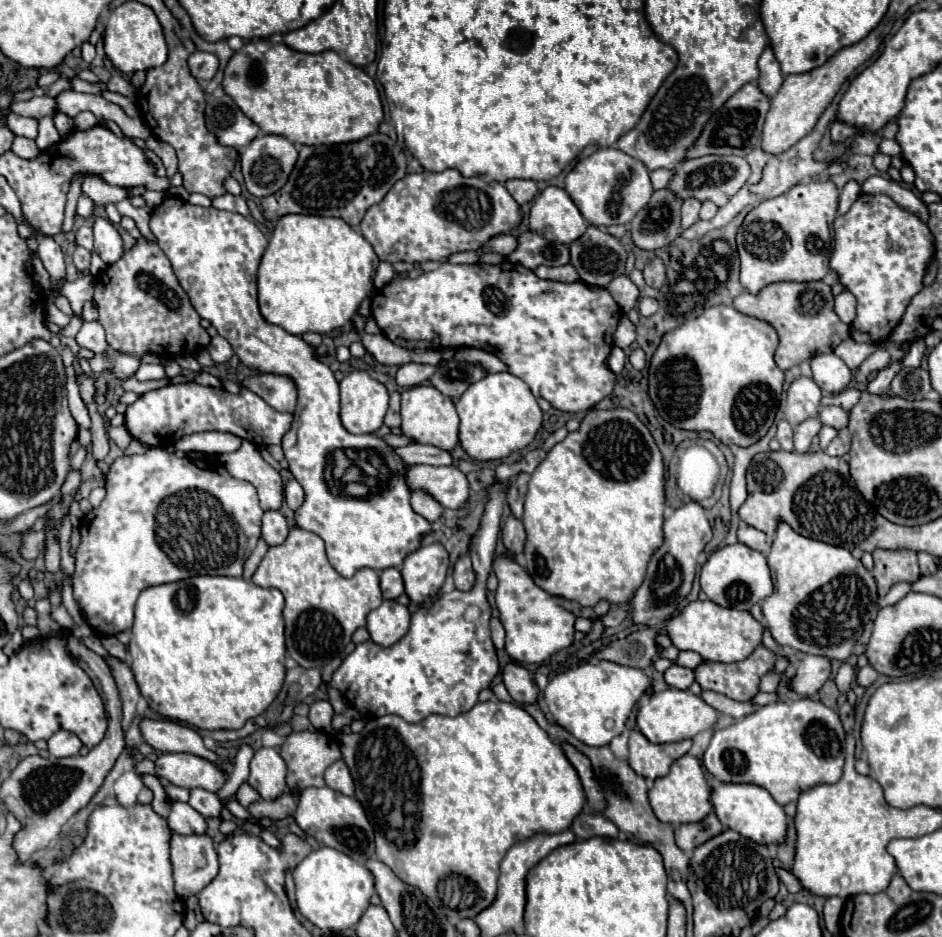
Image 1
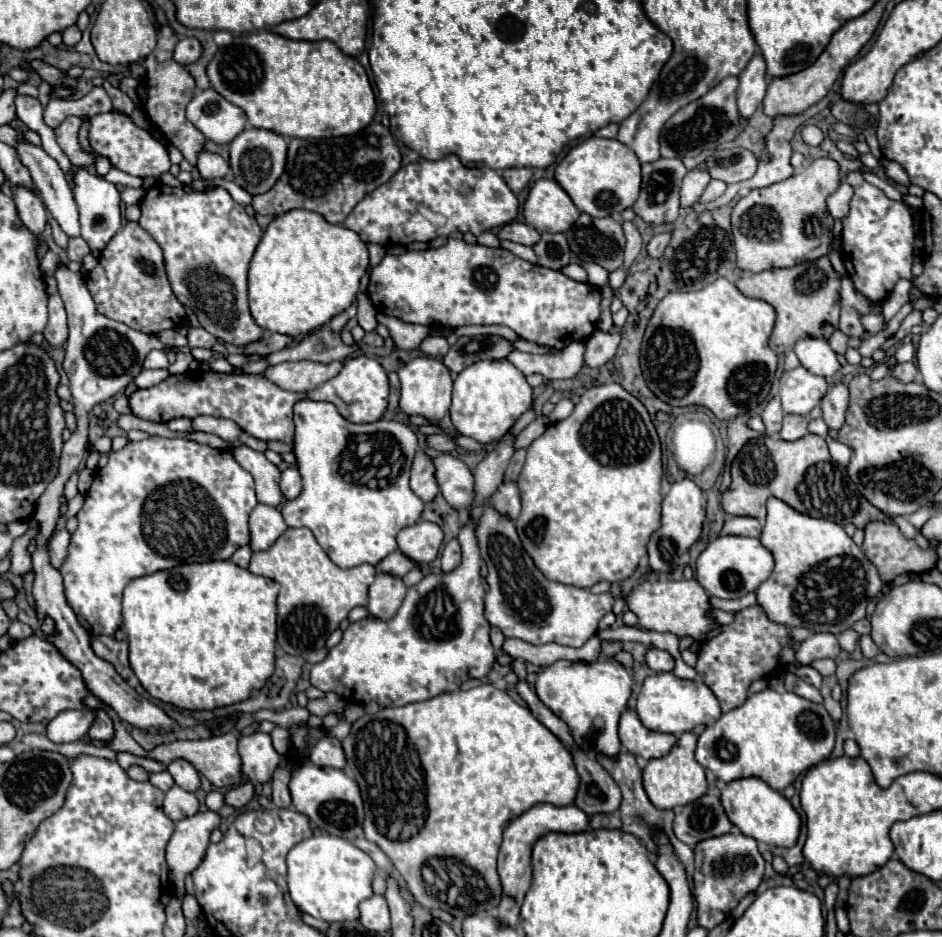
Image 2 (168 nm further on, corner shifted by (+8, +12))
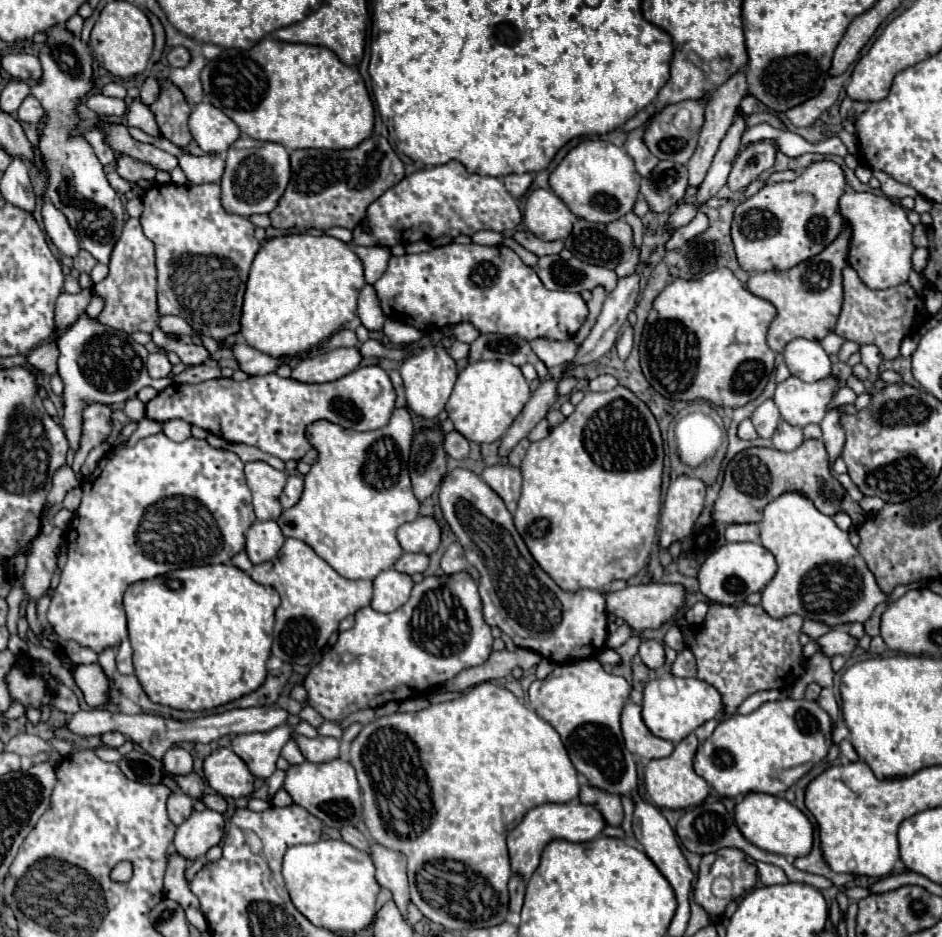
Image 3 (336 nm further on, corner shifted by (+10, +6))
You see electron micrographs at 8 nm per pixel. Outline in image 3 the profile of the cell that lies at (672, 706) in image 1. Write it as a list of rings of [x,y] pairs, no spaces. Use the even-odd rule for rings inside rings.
[[[664,670],[658,678],[650,680],[644,686],[644,702],[642,702],[642,720],[648,730],[664,740],[680,742],[692,730],[702,726],[704,722],[716,718],[722,712],[722,698],[716,688],[698,680],[698,678],[678,678],[670,670]]]

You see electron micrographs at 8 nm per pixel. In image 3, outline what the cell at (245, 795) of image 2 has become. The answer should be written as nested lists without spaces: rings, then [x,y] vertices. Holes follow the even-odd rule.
[[[214,794],[214,796],[204,796],[202,802],[204,802],[210,810],[216,810],[216,812],[220,812],[220,814],[224,814],[226,808],[228,808],[226,800],[224,800],[222,796],[218,796],[218,794]]]

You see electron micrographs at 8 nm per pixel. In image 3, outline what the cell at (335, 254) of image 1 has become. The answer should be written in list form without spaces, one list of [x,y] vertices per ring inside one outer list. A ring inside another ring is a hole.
[[[308,232],[270,238],[262,244],[250,268],[244,306],[242,306],[240,334],[246,338],[246,342],[252,348],[276,358],[296,356],[296,352],[300,354],[310,348],[316,348],[356,316],[356,300],[364,284],[366,282],[364,282],[360,258],[346,242],[338,238],[326,234],[312,236]]]

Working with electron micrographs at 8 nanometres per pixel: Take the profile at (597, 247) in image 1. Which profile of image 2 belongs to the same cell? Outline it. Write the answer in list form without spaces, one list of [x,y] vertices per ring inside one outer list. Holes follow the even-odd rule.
[[[580,214],[576,224],[564,234],[578,258],[600,264],[608,272],[622,266],[626,240],[622,224],[614,218],[592,218],[588,214]]]

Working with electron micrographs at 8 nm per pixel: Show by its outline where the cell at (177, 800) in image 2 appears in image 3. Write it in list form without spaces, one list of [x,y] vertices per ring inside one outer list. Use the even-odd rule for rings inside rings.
[[[172,792],[170,798],[168,798],[166,808],[168,808],[168,818],[176,826],[180,826],[194,810],[192,808],[192,798],[186,798],[186,794],[182,794],[182,792]]]

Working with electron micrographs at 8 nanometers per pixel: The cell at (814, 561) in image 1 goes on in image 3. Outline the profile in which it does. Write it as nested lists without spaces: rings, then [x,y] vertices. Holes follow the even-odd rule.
[[[782,494],[764,508],[760,538],[778,562],[778,572],[762,590],[762,608],[772,618],[798,614],[830,628],[846,628],[852,622],[864,624],[874,608],[886,602],[874,574],[850,544],[848,532],[842,532],[830,516],[818,512],[802,494]]]

